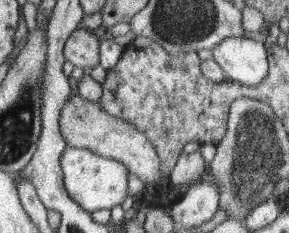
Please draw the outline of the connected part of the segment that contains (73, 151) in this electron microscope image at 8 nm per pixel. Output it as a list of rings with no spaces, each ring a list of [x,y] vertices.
[[[67,147],[62,152],[60,163],[68,195],[90,214],[103,209],[111,210],[130,195],[126,187],[129,169],[126,169],[122,162],[118,163],[115,158],[104,157],[88,148]]]

